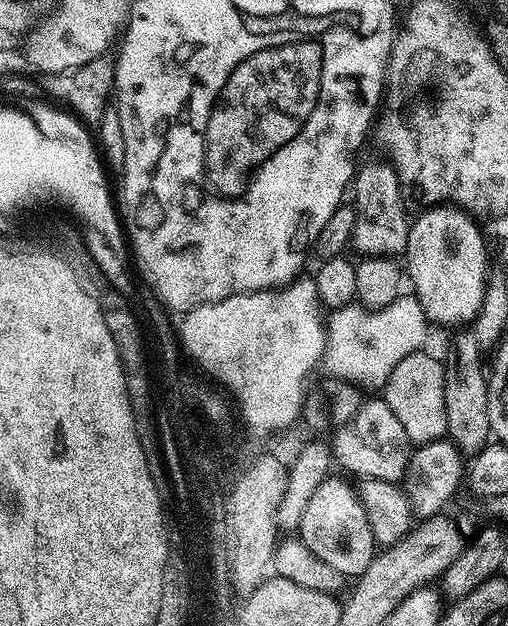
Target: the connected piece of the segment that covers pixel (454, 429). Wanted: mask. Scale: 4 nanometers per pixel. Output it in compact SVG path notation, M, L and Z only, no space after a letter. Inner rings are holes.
M459 331L455 337L455 346L451 349L451 358L445 361L445 419L447 437L463 455L474 455L484 449L492 440L489 427L489 399L487 398L487 378L484 346L471 331Z

